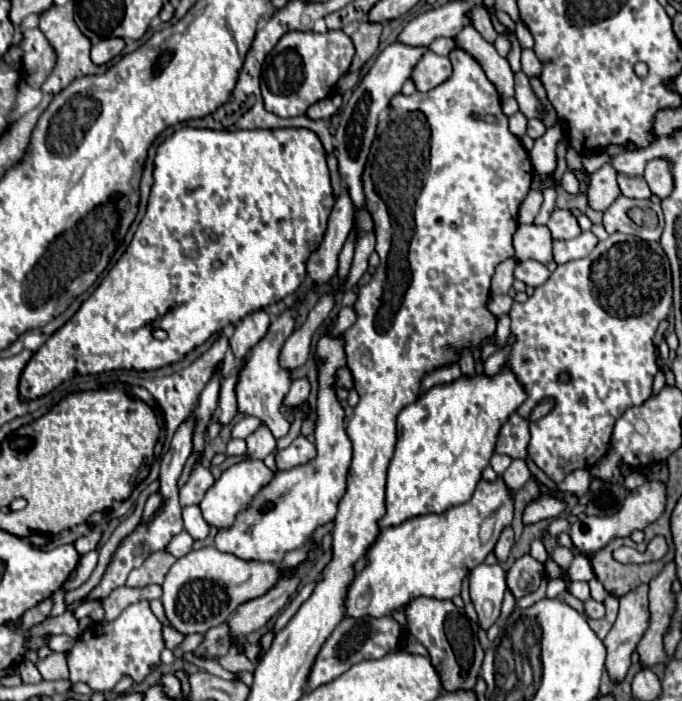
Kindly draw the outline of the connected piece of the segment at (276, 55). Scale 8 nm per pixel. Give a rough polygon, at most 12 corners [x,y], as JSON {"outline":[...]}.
{"outline":[[295,30],[263,64],[265,108],[303,116],[349,72],[343,30]]}

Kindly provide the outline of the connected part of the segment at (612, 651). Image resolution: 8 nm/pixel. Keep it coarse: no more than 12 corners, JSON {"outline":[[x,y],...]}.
{"outline":[[649,586],[619,598],[603,644],[607,672],[621,682],[647,632]]}

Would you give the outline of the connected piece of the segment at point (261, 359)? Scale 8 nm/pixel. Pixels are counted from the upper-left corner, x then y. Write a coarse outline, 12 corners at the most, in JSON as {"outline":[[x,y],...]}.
{"outline":[[285,308],[249,352],[239,374],[239,412],[263,420],[275,438],[289,432],[281,414],[289,370],[279,350],[295,330]]}

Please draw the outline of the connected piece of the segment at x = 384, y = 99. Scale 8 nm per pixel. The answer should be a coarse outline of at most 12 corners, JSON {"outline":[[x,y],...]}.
{"outline":[[389,44],[341,106],[335,158],[355,210],[377,118],[425,48]]}

